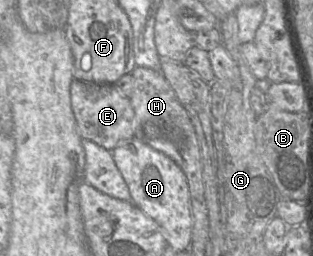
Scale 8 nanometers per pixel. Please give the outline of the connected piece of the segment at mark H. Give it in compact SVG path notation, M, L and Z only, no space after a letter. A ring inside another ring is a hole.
M136 66L130 73L135 81L135 88L131 94L130 102L135 112L133 127L134 137L141 140L150 147L156 149L171 158L184 172L189 186L191 214L193 219L192 236L194 229L200 229L200 223L209 219L208 208L205 200L205 186L203 181L203 163L201 148L196 135L195 128L190 116L184 106L178 100L174 90L161 74L160 71Z

